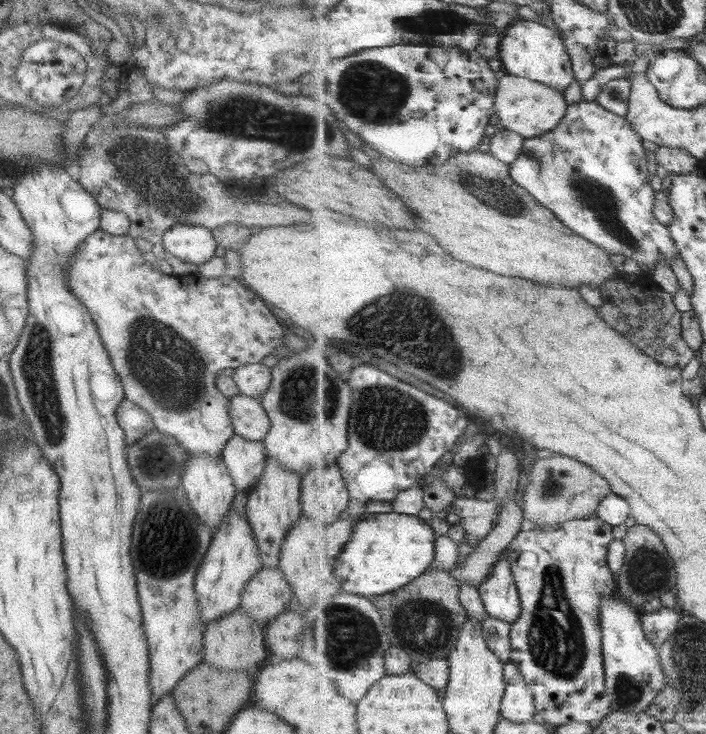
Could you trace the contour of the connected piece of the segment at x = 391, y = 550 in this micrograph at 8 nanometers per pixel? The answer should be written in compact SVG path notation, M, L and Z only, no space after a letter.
M355 510L356 528L350 542L345 546L343 555L335 564L335 576L342 582L345 593L369 598L399 591L432 568L436 560L436 535L434 529L419 516L408 516L400 512L366 513Z

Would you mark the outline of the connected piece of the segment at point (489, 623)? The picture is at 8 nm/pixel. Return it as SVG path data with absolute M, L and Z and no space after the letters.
M488 616L483 621L483 636L487 640L487 646L492 652L507 665L511 661L512 654L512 624L505 620Z

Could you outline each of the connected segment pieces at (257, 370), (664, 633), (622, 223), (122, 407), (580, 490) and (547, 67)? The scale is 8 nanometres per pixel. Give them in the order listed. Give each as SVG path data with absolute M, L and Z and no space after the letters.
M259 362L235 367L230 377L236 384L239 394L257 400L269 388L271 380L270 368Z
M663 607L657 612L642 613L643 628L647 638L655 645L661 645L679 628L681 609Z
M581 100L569 106L567 115L563 118L563 121L559 122L559 126L555 130L535 138L527 138L525 144L523 144L521 154L517 156L517 160L514 160L513 164L510 164L509 171L511 177L519 184L519 187L527 189L541 204L551 209L559 217L559 220L563 220L569 228L575 228L575 232L579 232L581 236L587 236L587 240L599 245L603 249L607 249L611 254L622 254L625 258L635 260L643 273L653 274L658 259L665 258L671 264L673 258L681 258L681 254L679 254L679 248L677 248L675 240L671 238L669 226L661 224L655 216L655 201L657 199L655 199L655 191L653 191L651 184L649 184L649 176L651 174L649 174L647 150L643 146L643 139L639 132L635 130L634 125L631 124L631 121L627 121L625 117L610 112L610 110L605 109L596 101L587 102Z
M125 398L119 402L115 418L119 427L123 429L125 446L131 445L133 441L139 440L139 437L155 428L151 416L143 408Z
M559 454L536 460L530 470L528 481L522 497L524 520L533 522L535 526L532 530L537 531L552 532L564 522L596 516L595 512L601 501L612 493L610 481L595 472L590 465Z
M521 20L513 22L505 29L499 43L499 59L502 61L502 69L508 75L519 76L545 85L551 85L563 93L569 88L574 78L574 65L570 54L566 52L560 31L556 28L548 28L539 23L539 20Z

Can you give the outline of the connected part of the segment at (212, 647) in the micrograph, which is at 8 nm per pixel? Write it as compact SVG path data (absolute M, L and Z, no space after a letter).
M240 607L229 612L227 616L221 616L213 622L207 622L203 631L202 662L208 663L219 670L241 670L255 672L255 668L261 660L265 660L264 630L263 626L255 620L251 620Z

